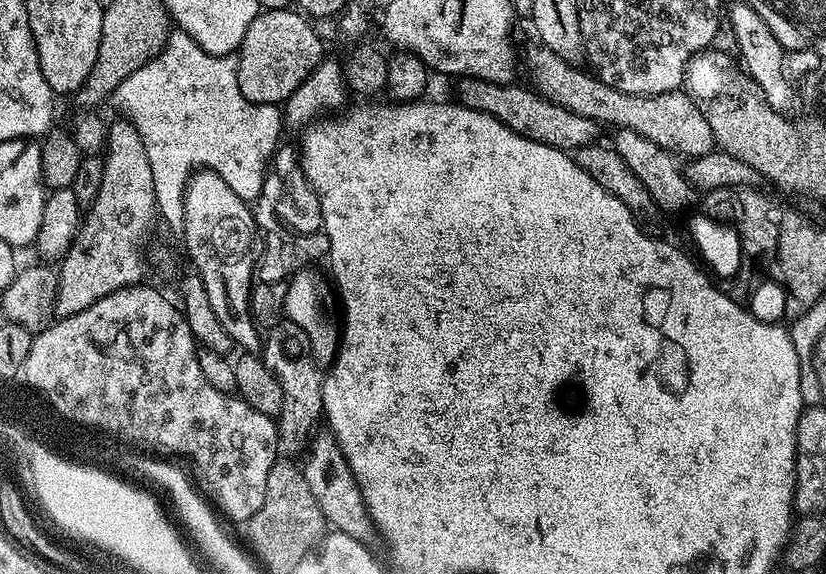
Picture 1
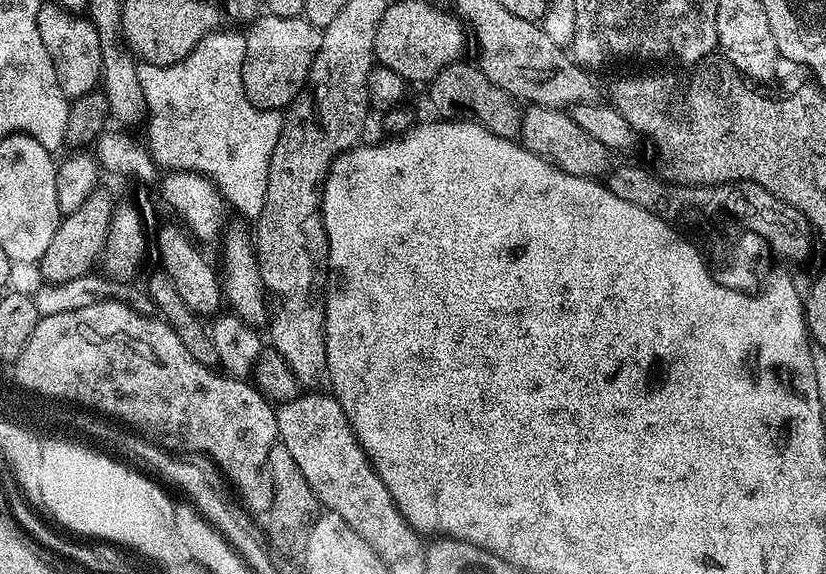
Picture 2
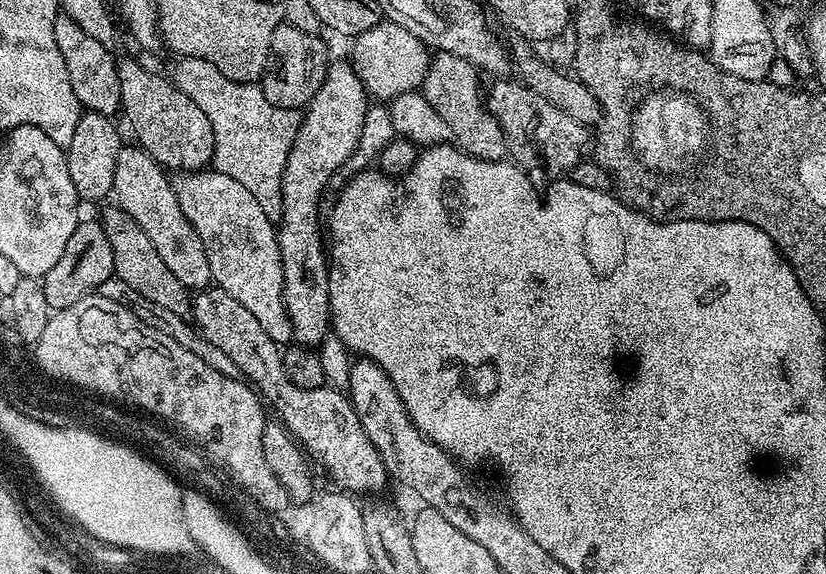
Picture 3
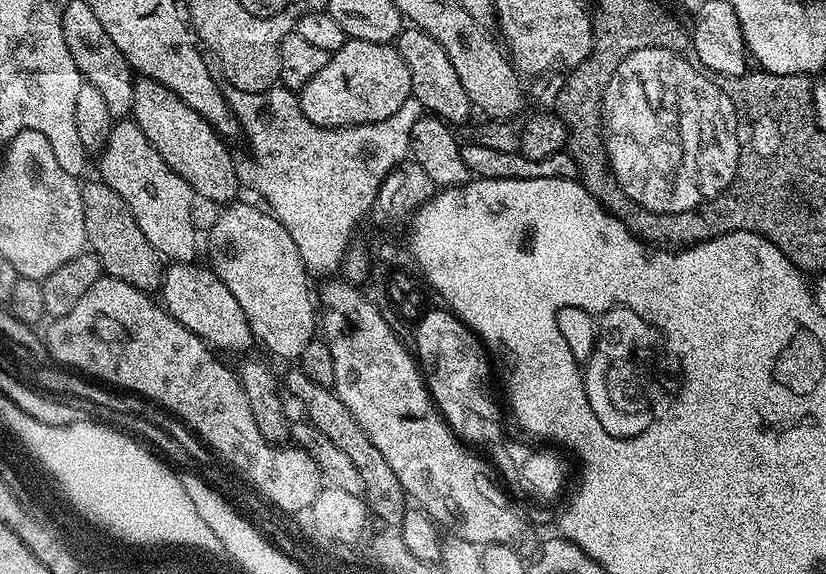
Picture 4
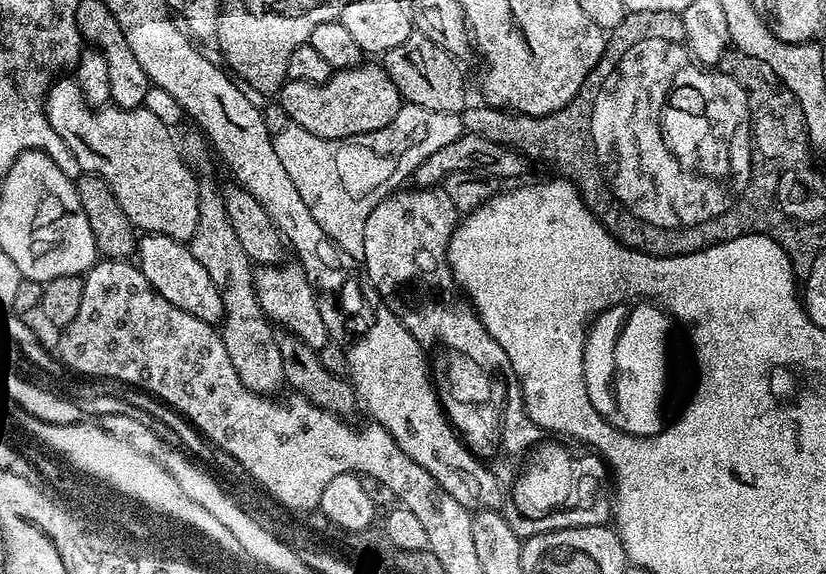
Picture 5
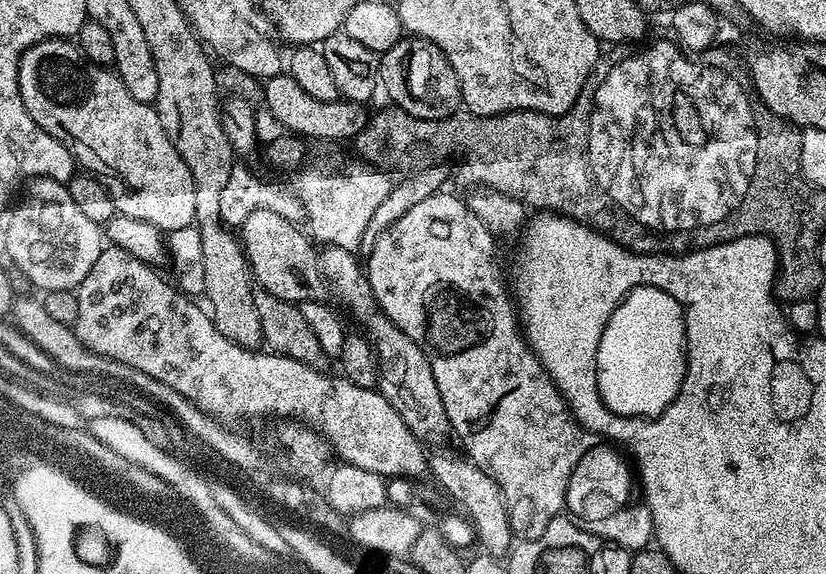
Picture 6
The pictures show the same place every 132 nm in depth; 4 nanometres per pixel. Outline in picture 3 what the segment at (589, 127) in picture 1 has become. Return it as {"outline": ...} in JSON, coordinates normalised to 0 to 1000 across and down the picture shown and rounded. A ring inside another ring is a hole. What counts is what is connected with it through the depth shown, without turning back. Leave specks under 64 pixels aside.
{"outline":[[[528,91],[522,99],[511,159],[516,178],[521,178],[527,195],[540,211],[540,220],[545,220],[547,244],[561,263],[580,279],[610,279],[615,256],[610,246],[608,220],[591,188],[580,136],[582,138],[579,122],[569,108],[544,91]]]}

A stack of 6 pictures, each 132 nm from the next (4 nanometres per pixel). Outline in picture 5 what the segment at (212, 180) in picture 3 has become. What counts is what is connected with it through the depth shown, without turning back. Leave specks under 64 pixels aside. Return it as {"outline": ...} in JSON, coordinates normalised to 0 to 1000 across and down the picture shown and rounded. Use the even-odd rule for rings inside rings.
{"outline":[[[340,456],[333,463],[315,463],[309,469],[310,510],[312,526],[317,540],[329,559],[331,566],[338,568],[343,577],[356,580],[370,603],[386,610],[390,603],[400,598],[395,561],[390,561],[390,547],[383,531],[383,505],[378,500],[377,491],[370,484],[367,463],[361,456]]]}

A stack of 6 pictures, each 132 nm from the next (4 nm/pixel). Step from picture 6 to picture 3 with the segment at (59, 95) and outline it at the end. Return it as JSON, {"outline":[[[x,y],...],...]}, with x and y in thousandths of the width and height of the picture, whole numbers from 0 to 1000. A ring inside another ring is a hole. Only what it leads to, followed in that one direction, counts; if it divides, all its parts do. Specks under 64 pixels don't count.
{"outline":[[[168,254],[146,256],[143,268],[143,289],[138,296],[136,334],[140,341],[139,354],[167,394],[172,394],[172,408],[182,415],[186,436],[191,436],[191,449],[201,456],[206,477],[220,491],[229,505],[246,505],[257,495],[254,456],[249,456],[249,436],[240,408],[215,359],[213,331],[209,319],[202,314],[200,298]]]}

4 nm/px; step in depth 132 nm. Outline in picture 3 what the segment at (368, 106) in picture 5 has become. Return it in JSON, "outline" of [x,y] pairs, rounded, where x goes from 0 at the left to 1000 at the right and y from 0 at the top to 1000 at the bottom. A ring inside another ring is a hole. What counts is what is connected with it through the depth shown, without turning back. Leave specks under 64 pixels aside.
{"outline":[[[461,38],[430,64],[424,96],[426,120],[433,129],[447,169],[473,178],[482,164],[502,160],[512,148],[521,110],[521,85],[501,66],[496,52],[473,38]]]}

